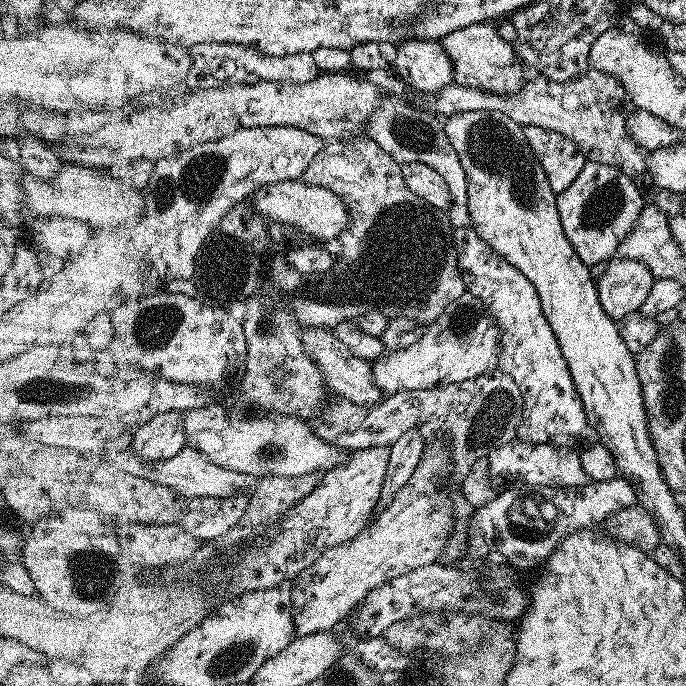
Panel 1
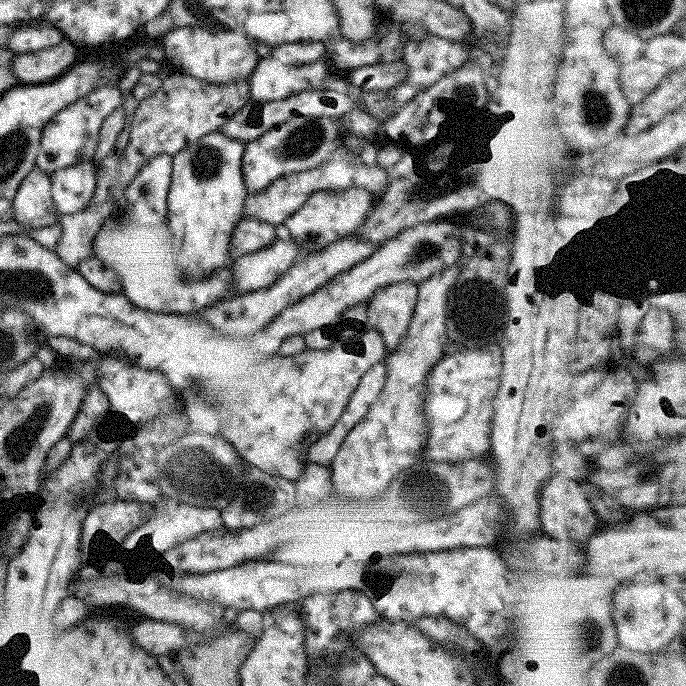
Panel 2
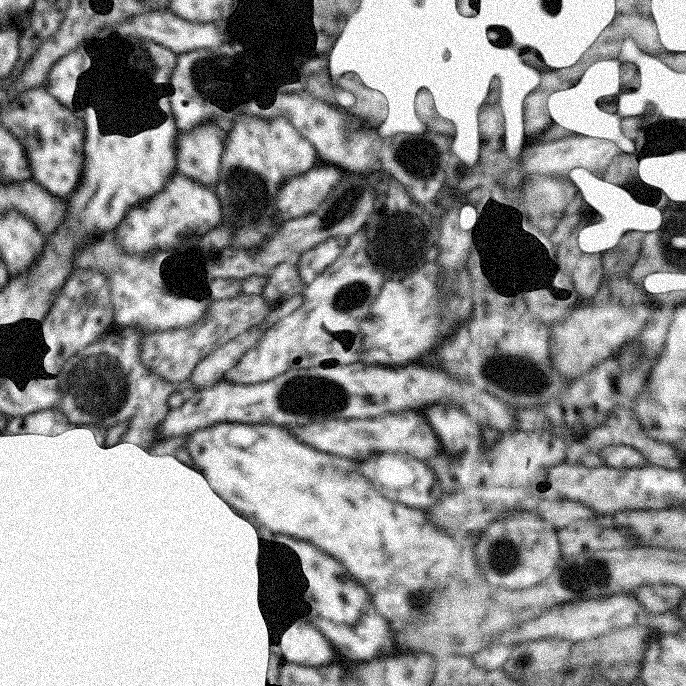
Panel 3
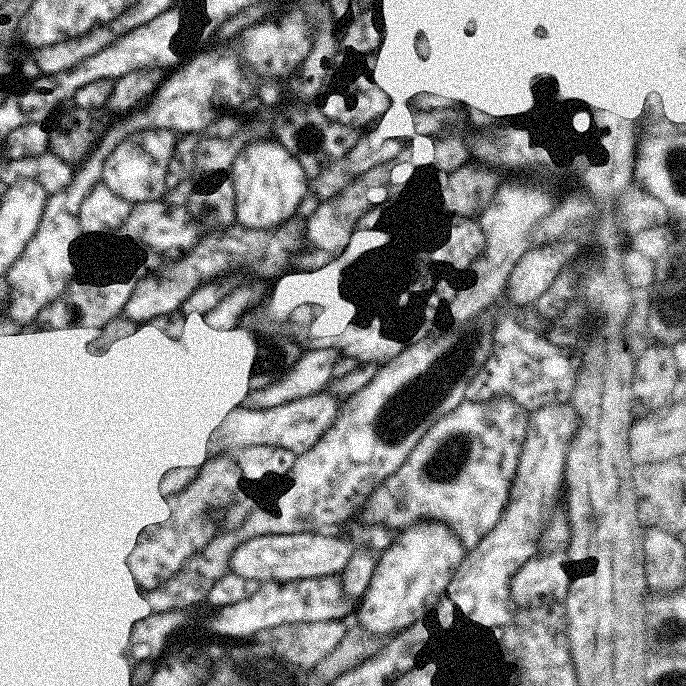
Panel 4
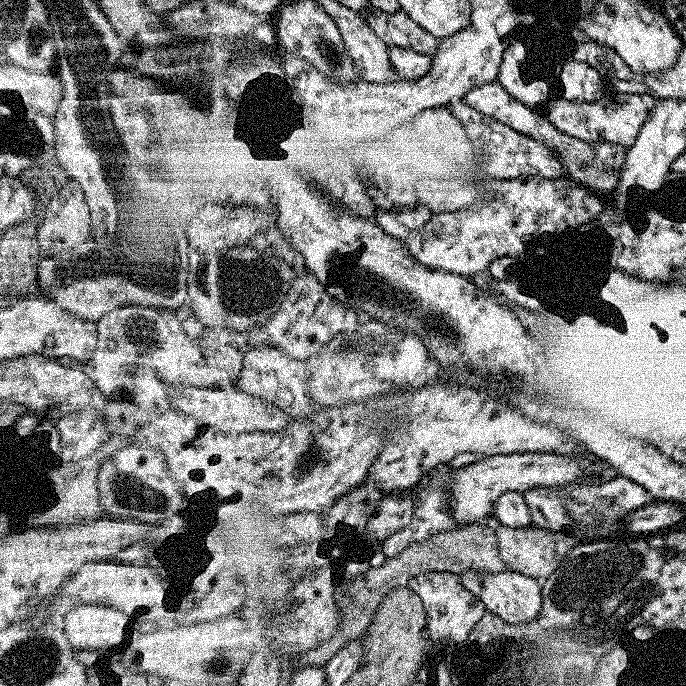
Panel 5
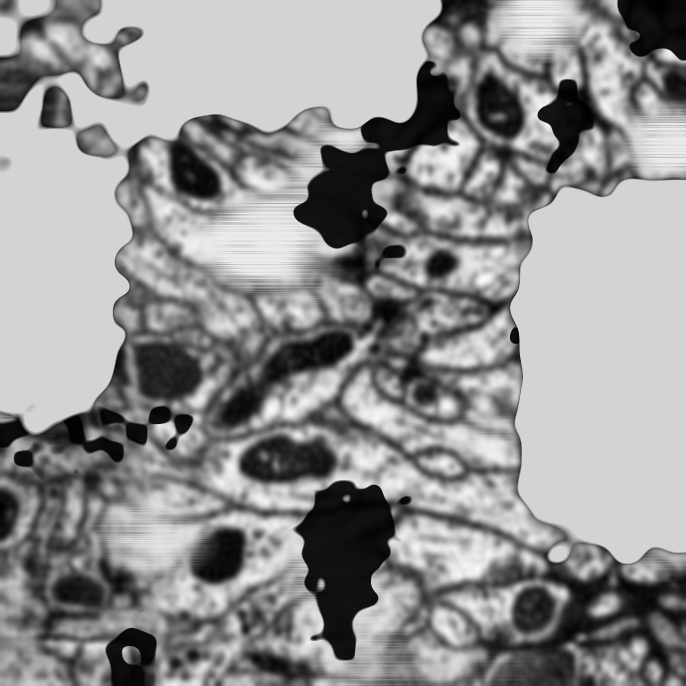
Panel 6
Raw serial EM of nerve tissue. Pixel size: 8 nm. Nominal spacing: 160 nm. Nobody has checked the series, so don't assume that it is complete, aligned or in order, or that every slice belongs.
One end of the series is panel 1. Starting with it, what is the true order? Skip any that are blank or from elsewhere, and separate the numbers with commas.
1, 3, 2, 4, 5, 6

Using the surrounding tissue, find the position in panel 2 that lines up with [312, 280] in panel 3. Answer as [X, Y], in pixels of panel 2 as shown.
[379, 341]

